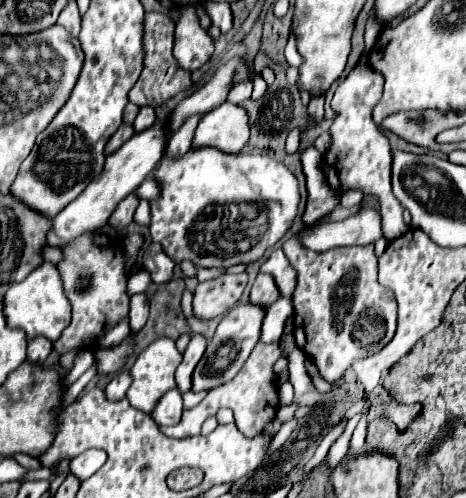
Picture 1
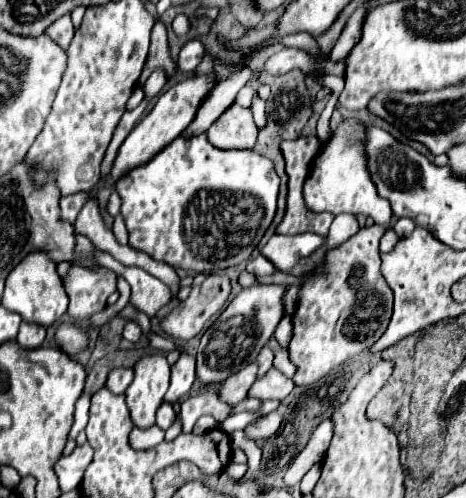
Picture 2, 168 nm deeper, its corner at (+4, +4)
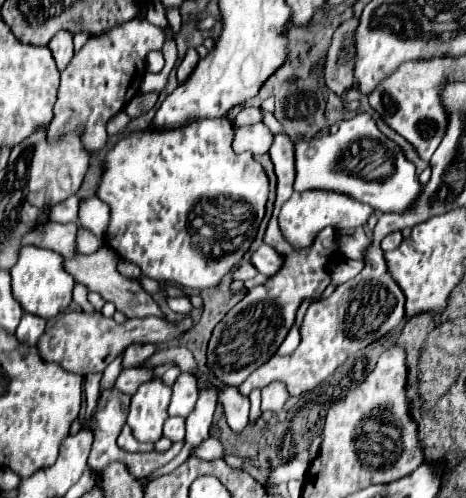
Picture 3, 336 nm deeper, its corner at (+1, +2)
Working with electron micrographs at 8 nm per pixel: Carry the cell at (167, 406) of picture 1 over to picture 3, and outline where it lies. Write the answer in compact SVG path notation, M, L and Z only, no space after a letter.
M169 416L163 426L163 436L167 436L171 442L183 440L185 438L185 418Z

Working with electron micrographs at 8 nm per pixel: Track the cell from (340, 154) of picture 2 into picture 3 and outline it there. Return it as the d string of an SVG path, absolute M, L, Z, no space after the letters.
M305 190L303 194L293 192L293 196L283 204L281 214L279 214L279 226L283 230L283 236L293 244L293 246L309 246L315 238L315 234L327 226L333 226L337 230L343 228L353 228L353 226L363 226L367 224L371 214L381 214L377 210L371 210L371 206L355 202L351 196L347 194L339 194L339 192L325 192L325 190Z

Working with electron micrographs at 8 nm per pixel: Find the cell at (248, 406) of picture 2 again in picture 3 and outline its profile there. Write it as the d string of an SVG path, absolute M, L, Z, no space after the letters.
M209 437L202 444L199 444L198 447L191 452L192 456L201 458L203 460L213 460L217 458L223 458L224 449L219 440L212 440L212 437Z

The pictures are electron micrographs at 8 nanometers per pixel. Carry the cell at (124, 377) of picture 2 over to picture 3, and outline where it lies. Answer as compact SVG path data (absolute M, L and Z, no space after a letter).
M133 368L133 370L123 370L115 382L115 388L123 394L135 394L135 390L153 378L153 372L151 370L145 370L145 368Z

